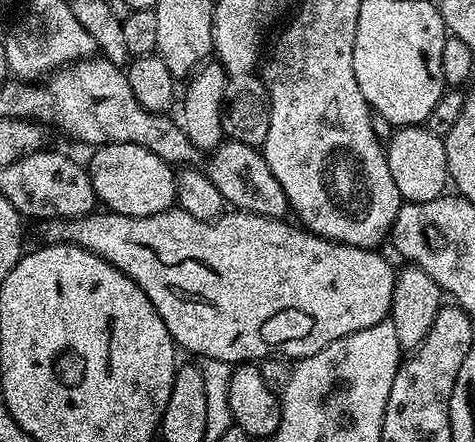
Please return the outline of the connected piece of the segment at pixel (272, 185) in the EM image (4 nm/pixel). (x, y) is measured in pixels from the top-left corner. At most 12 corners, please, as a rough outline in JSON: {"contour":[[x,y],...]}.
{"contour":[[226,140],[204,173],[235,211],[287,217],[261,149]]}

